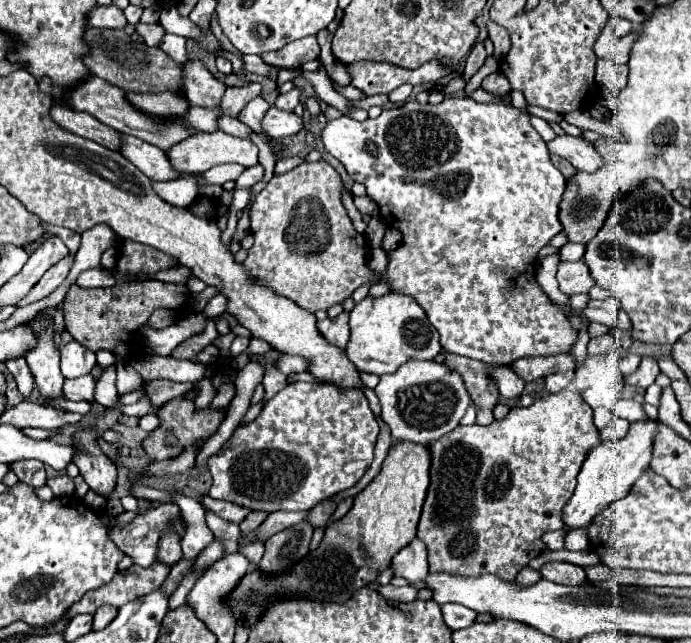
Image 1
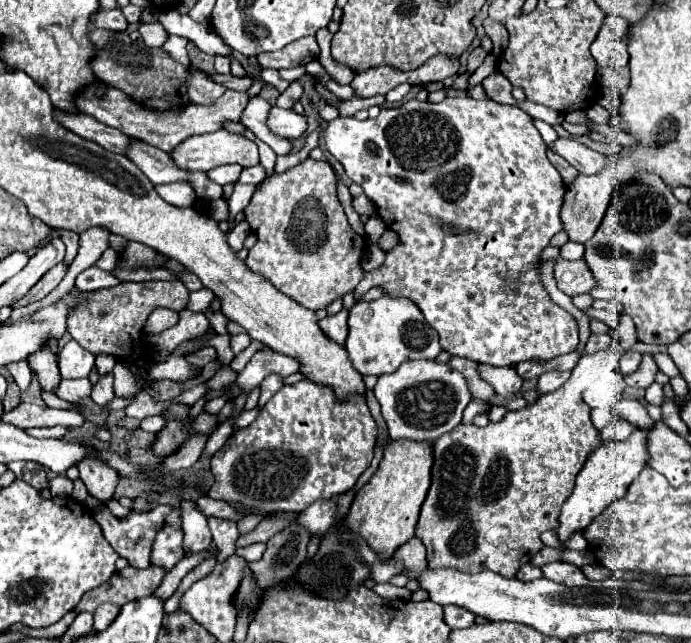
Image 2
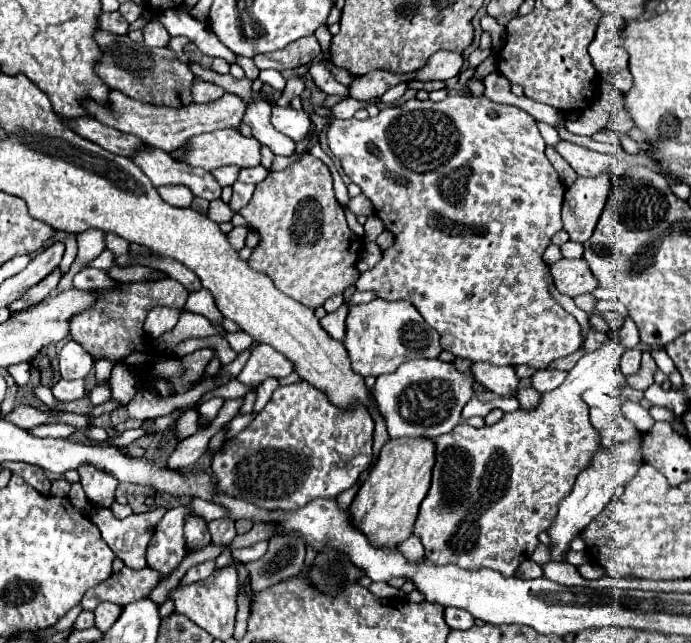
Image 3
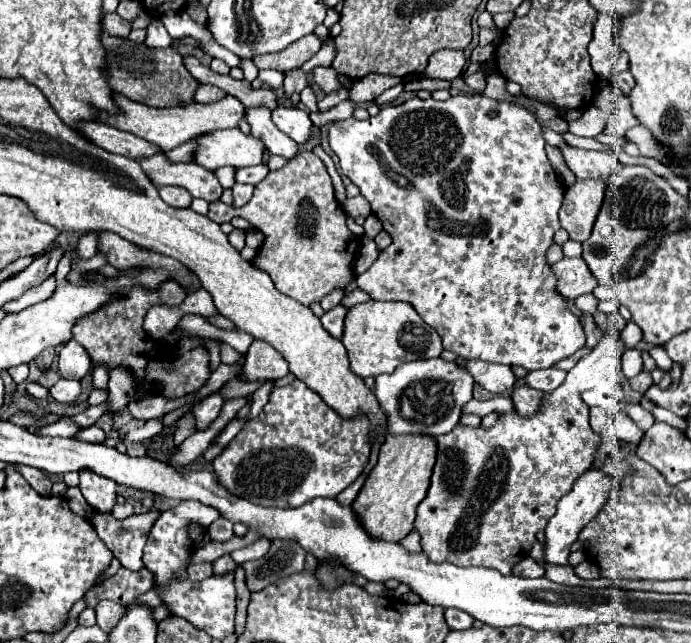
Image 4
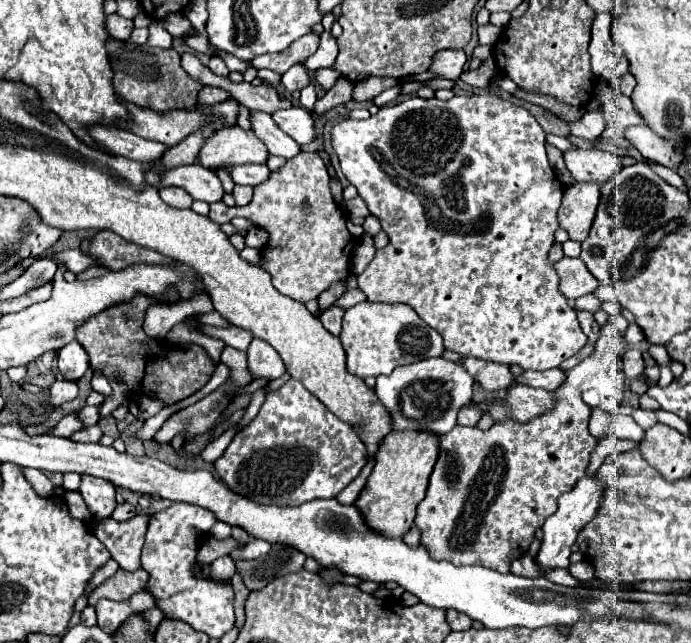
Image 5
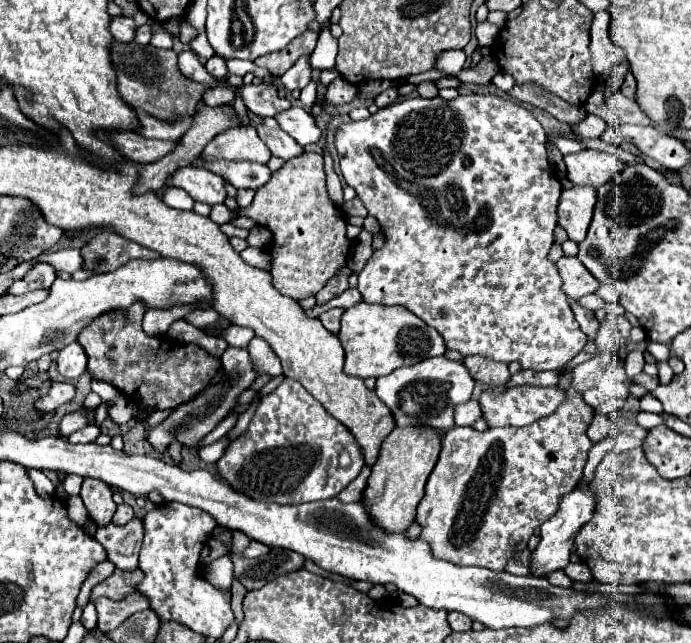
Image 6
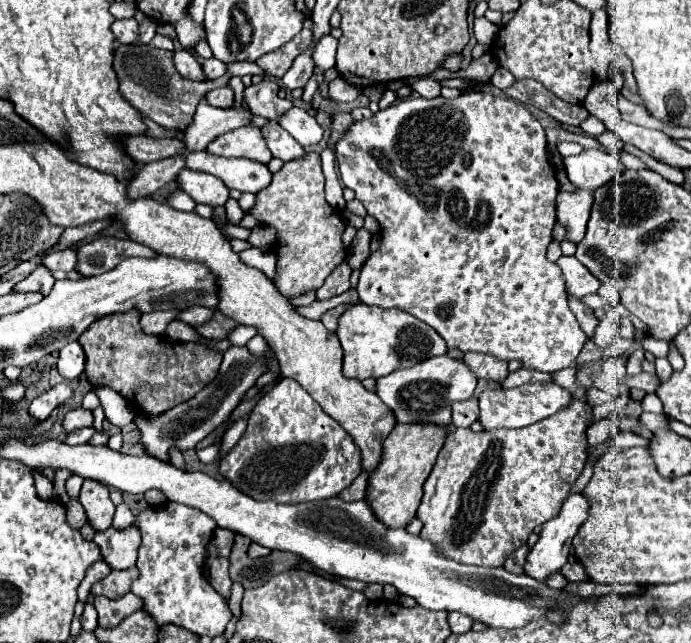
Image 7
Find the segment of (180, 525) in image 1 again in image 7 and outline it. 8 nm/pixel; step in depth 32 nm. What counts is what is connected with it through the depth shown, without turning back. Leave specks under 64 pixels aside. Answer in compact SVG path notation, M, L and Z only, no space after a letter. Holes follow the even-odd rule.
M130 524L124 530L118 528L106 528L96 532L94 542L100 544L100 550L104 552L104 560L114 570L128 570L136 566L136 556L140 548L140 528L136 524Z

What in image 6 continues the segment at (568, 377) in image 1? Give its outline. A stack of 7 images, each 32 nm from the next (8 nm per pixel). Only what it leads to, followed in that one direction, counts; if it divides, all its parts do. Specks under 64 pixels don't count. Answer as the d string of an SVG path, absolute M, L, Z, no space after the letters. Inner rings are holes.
M548 370L548 372L518 372L512 374L512 380L508 382L510 386L520 386L520 384L532 384L532 386L558 386L560 372Z

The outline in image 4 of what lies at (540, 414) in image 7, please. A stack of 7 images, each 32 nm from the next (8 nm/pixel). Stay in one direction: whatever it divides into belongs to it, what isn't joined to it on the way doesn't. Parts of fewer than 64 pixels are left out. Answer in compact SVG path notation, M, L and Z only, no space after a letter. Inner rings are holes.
M518 386L518 388L514 388L514 392L512 392L510 398L514 400L518 414L530 416L530 414L534 414L540 408L542 398L544 398L544 392L534 390L530 386Z

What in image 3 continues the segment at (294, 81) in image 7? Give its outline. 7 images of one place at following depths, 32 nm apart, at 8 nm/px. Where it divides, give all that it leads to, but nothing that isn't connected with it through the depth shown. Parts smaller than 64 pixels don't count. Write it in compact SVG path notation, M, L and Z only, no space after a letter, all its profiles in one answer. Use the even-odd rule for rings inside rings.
M292 78L292 80L288 80L288 84L286 84L282 96L276 100L276 104L286 108L286 106L290 106L292 98L294 98L294 96L302 96L302 92L304 92L304 82L302 82L302 78Z

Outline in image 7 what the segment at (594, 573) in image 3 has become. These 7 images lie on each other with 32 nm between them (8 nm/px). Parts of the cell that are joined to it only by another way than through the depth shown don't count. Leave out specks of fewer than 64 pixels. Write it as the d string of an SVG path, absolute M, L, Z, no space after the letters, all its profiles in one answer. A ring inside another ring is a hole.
M568 562L560 572L568 578L568 582L586 582L586 580L590 580L588 574L586 574L586 568L580 562L572 562L572 564Z

